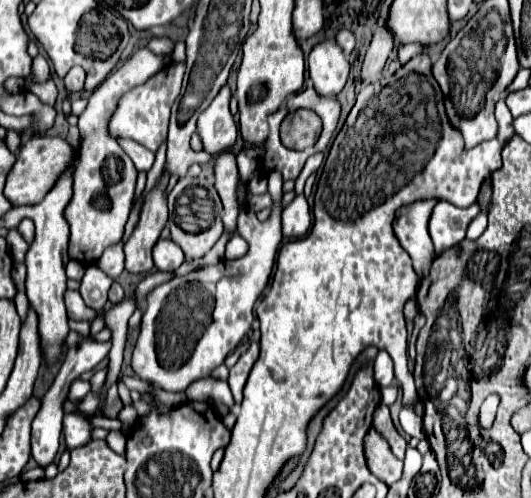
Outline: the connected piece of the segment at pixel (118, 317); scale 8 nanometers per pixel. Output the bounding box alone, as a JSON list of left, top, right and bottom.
[106,295,136,385]

